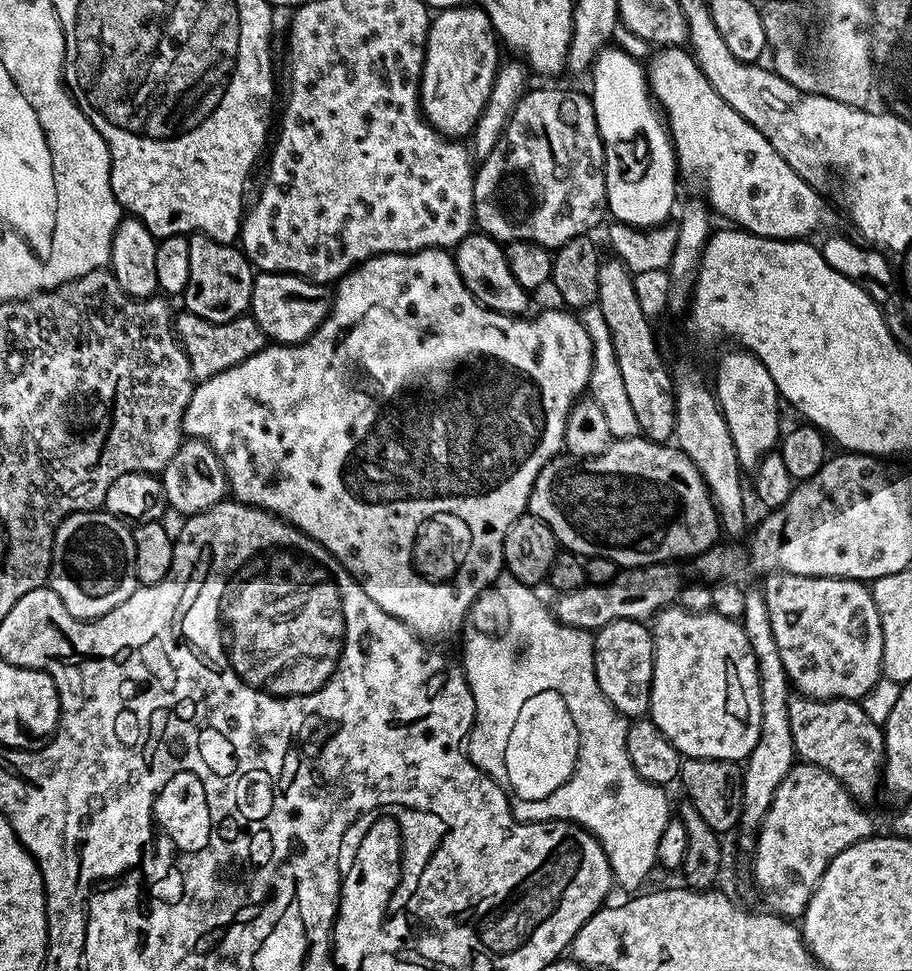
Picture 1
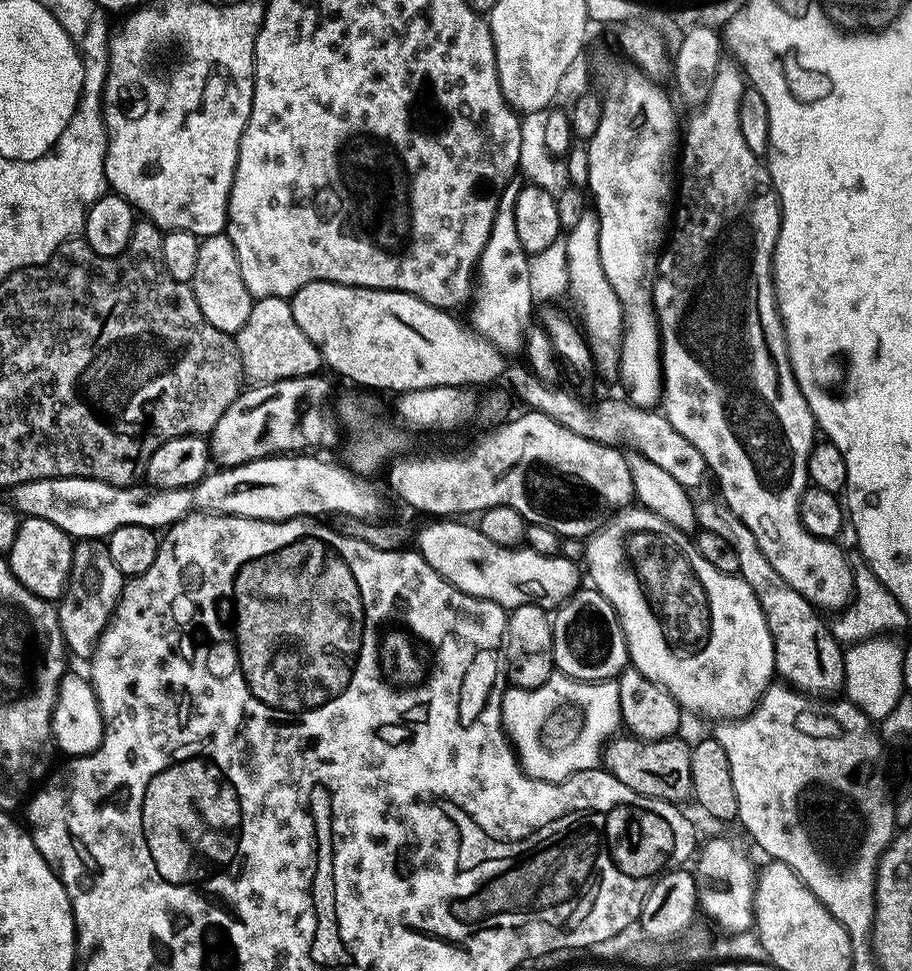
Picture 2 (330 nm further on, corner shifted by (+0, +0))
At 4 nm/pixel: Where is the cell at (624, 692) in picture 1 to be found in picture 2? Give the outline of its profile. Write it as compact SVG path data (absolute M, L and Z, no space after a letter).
M595 588L577 589L569 602L555 611L553 620L555 667L576 680L616 680L620 673L629 667L628 647L621 630L620 620L613 607Z

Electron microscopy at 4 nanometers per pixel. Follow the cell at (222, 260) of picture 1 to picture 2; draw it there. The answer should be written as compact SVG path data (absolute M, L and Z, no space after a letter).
M226 234L201 239L198 266L194 266L194 278L190 283L192 293L198 298L198 306L202 314L206 314L206 322L210 322L210 326L218 326L218 330L235 334L246 318L250 318L254 298L246 290L246 282L242 282L238 254Z

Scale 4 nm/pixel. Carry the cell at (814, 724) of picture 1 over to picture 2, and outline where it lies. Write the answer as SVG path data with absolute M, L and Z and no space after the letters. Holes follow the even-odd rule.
M700 508L698 524L701 529L717 532L734 546L738 554L739 575L754 590L754 598L758 598L758 606L762 606L764 616L768 619L768 629L772 635L772 645L776 655L775 675L787 687L813 698L823 697L823 692L840 692L844 687L844 654L832 629L826 623L821 613L809 600L802 598L794 586L787 584L766 562L766 554L758 546L754 534L743 524L733 512L721 510L715 512L712 508ZM840 647L840 648L839 648ZM781 676L781 677L780 677Z

